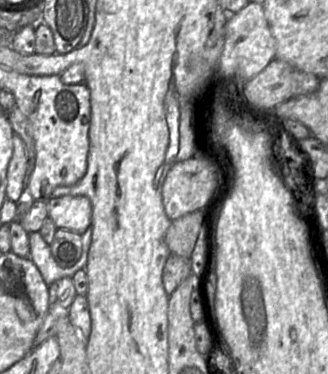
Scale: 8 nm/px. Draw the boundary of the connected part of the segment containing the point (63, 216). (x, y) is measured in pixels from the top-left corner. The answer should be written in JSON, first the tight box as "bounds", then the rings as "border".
{"bounds":[47,196,92,235],"border":[[[60,196],[47,201],[48,217],[57,229],[82,235],[92,225],[92,205],[86,196]]]}

